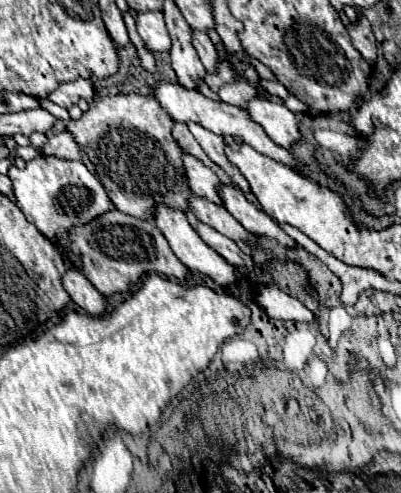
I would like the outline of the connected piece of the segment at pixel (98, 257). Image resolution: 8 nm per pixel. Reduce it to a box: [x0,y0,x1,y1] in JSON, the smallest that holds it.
[69,209,189,297]

